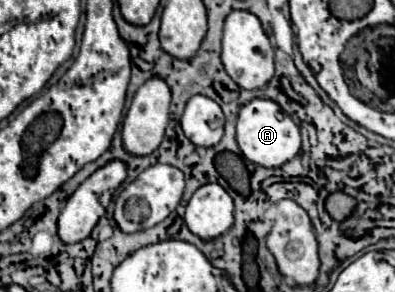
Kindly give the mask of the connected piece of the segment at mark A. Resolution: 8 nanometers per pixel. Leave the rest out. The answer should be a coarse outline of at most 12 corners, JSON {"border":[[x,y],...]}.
{"border":[[275,101],[241,107],[237,145],[277,169],[299,155],[301,131]]}

